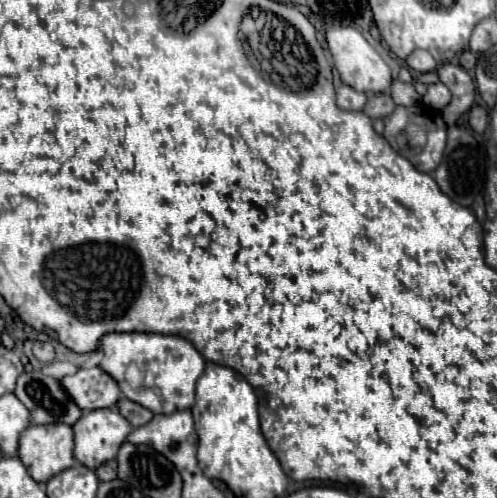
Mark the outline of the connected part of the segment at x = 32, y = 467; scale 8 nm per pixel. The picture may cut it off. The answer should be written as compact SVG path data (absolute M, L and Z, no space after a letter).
M66 424L28 426L20 438L20 460L36 482L48 482L52 476L74 466L74 430Z

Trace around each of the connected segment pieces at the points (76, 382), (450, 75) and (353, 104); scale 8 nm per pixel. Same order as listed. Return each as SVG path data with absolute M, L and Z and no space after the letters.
M82 368L74 376L62 378L62 386L70 390L70 396L82 410L116 408L122 396L116 380L102 368Z
M442 64L436 68L438 80L442 84L446 84L452 92L452 102L450 106L446 106L446 110L442 110L442 116L446 120L446 124L454 124L466 110L470 110L474 96L476 96L476 86L472 76L458 64Z
M342 84L338 90L336 90L336 102L342 110L362 110L364 104L366 104L366 94L364 92L358 92L354 90L352 86L346 86Z

